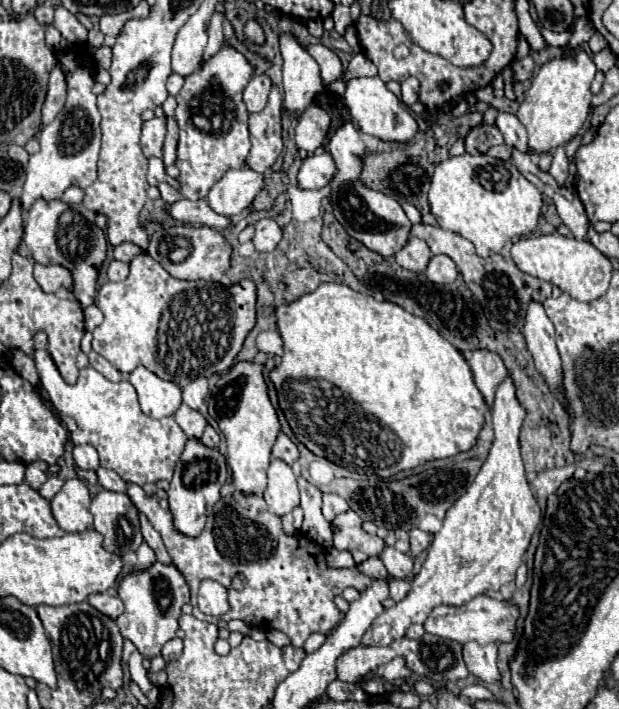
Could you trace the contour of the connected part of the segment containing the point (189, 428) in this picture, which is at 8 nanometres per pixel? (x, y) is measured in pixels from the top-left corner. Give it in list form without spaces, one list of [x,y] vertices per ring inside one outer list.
[[[182,404],[176,414],[174,414],[174,420],[178,422],[178,426],[184,430],[184,434],[188,438],[200,438],[202,432],[204,432],[204,426],[206,426],[206,420],[200,412],[188,408],[186,404]]]

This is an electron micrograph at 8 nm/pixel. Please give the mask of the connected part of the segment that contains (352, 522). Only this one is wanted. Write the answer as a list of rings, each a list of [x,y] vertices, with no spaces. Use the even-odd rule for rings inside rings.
[[[348,510],[332,520],[334,530],[334,548],[338,550],[362,550],[368,556],[380,556],[384,540],[378,536],[366,534],[360,526],[360,516],[354,510]]]

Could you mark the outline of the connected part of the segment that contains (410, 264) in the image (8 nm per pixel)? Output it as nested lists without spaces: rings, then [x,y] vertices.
[[[410,238],[408,244],[394,254],[394,260],[406,268],[406,270],[412,270],[412,272],[424,272],[428,262],[432,258],[432,252],[428,248],[428,244],[420,238]]]

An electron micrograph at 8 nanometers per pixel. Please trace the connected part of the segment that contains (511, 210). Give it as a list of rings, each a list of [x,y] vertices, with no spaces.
[[[462,154],[436,166],[428,202],[440,228],[464,236],[476,246],[478,256],[488,258],[500,252],[512,238],[534,234],[542,194],[512,162],[502,162],[486,154]]]

